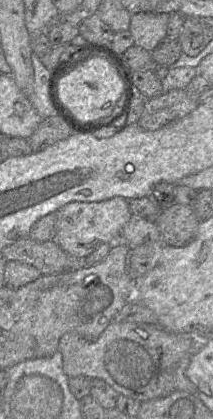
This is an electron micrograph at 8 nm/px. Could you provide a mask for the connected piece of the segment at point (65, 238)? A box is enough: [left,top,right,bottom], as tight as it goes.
[54,197,132,260]

